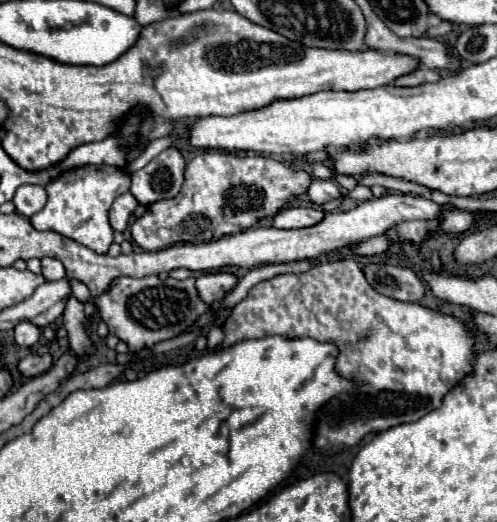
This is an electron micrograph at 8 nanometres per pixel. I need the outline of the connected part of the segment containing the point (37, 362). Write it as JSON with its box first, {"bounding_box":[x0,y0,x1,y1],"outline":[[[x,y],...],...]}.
{"bounding_box":[17,353,53,377],"outline":[[[31,353],[31,355],[27,355],[27,357],[23,357],[19,361],[17,369],[19,369],[19,373],[23,377],[37,377],[37,375],[45,373],[51,365],[53,365],[53,361],[51,361],[51,355],[49,353],[47,355],[41,355],[41,357],[37,357],[37,355]]]}

